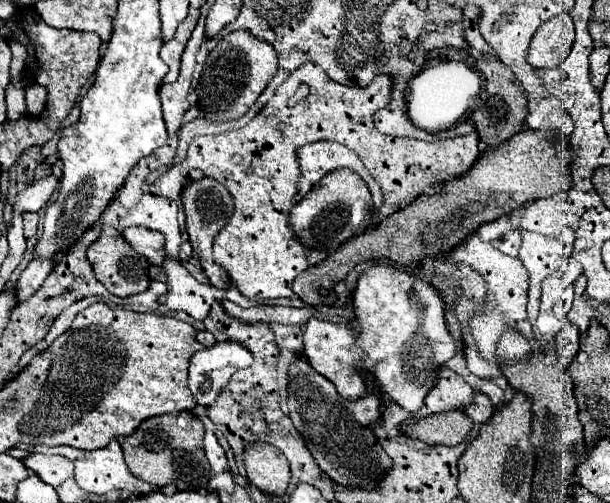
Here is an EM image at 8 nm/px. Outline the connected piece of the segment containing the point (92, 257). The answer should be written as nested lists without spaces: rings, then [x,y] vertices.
[[[103,225],[101,237],[87,249],[87,259],[93,265],[95,277],[107,287],[109,293],[117,297],[129,297],[133,293],[143,293],[145,289],[149,289],[149,261],[139,255],[129,243],[125,243],[115,227]]]

